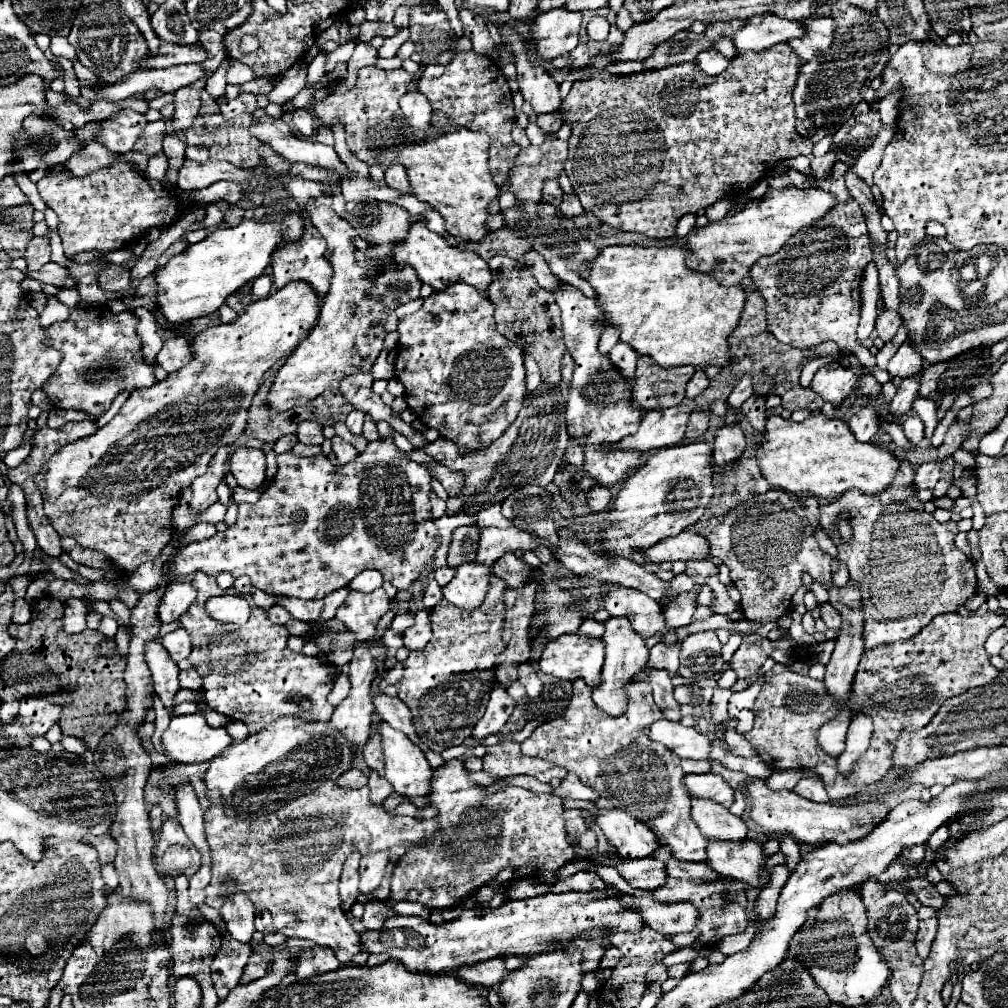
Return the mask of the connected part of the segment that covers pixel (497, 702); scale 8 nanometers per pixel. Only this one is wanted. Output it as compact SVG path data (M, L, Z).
M495 685L493 691L491 691L487 711L485 711L483 719L475 725L475 731L473 731L471 737L483 741L485 737L493 735L495 731L499 731L509 721L513 709L515 709L515 701L507 693L507 689L503 685Z

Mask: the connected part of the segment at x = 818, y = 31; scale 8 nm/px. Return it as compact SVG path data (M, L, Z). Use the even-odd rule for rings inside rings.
M807 17L801 19L801 25L805 29L803 37L789 39L789 47L803 59L811 59L811 55L819 55L831 47L831 35L835 31L835 21L829 17Z

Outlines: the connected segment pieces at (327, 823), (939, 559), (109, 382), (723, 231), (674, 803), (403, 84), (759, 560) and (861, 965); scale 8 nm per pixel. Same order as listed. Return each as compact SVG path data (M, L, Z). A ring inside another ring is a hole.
M335 781L321 783L315 791L303 795L303 799L293 799L293 803L287 803L289 815L287 815L287 807L279 807L277 811L271 811L269 815L261 815L257 819L245 819L245 821L229 819L225 815L219 793L221 793L219 789L207 791L211 807L205 811L205 837L211 851L213 877L205 889L205 903L213 909L219 909L223 903L221 887L231 879L255 905L257 931L261 933L277 931L277 933L283 933L285 937L311 939L319 943L321 947L333 949L335 957L341 963L349 963L353 955L361 951L359 933L351 927L347 913L339 909L337 885L339 885L339 877L341 877L347 855L355 851L359 851L361 855L367 855L369 851L385 851L403 841L419 843L431 837L433 829L441 829L441 823L437 819L417 821L415 817L391 817L383 807L375 807L369 801L367 787L359 791L351 791L351 789L341 789ZM371 815L375 815L375 823L367 823Z
M901 461L901 471L897 471L893 483L885 491L875 495L863 495L861 491L847 491L835 503L821 507L821 525L825 531L831 531L831 523L835 515L847 507L851 511L851 525L855 539L851 547L843 547L837 543L839 559L847 563L851 581L859 583L863 591L863 613L865 613L865 649L877 647L879 643L893 643L893 641L907 641L915 637L935 615L957 611L965 605L965 601L977 591L977 577L975 577L975 563L955 549L955 535L959 533L957 523L939 523L931 513L925 513L923 501L919 501L917 491L913 489L913 475L915 467Z
M75 305L69 319L45 329L45 343L61 353L61 365L43 385L45 395L55 407L81 409L89 415L103 415L113 399L125 389L151 387L153 369L141 359L141 339L135 331L139 319L131 311L113 315L109 309Z
M767 189L761 199L749 201L743 211L727 215L721 221L707 223L705 227L697 227L689 233L687 249L691 255L687 257L687 269L713 275L723 287L739 285L747 275L751 265L765 255L775 255L787 243L799 227L807 227L807 223L815 223L819 215L831 211L831 203L837 203L835 195L825 193L821 189Z
M577 679L573 697L563 717L537 727L533 735L521 743L523 755L541 757L575 773L585 785L595 787L601 797L615 799L617 809L623 809L635 819L645 821L663 839L663 847L673 851L681 861L707 861L707 839L691 819L691 799L683 785L683 769L679 757L667 747L647 739L643 729L661 719L663 713L653 701L651 685L633 681L627 685L629 705L625 715L609 717L599 711L591 699L591 687Z
M365 67L359 71L357 85L351 91L347 91L343 83L329 85L331 95L323 101L313 101L313 115L327 125L331 125L333 119L343 119L347 145L355 157L367 165L403 165L415 197L439 211L445 219L447 233L463 243L479 241L487 233L487 205L499 197L499 187L495 187L487 167L489 139L483 133L457 127L431 133L417 143L407 141L403 129L395 129L395 115L399 111L399 99L407 93L411 81L413 75L405 69L383 71Z
M769 489L767 493L753 495L739 503L717 527L713 527L707 535L711 555L719 557L731 569L733 585L741 593L745 619L767 623L767 619L787 615L791 609L791 597L801 587L803 573L809 573L813 581L829 589L831 555L821 551L813 533L815 527L805 517L805 507L799 497L783 489ZM765 579L773 579L775 587L763 589Z
M845 889L839 895L829 895L819 905L819 913L813 921L807 921L793 935L787 947L787 957L797 959L813 975L815 985L825 991L831 1003L845 1007L861 1007L881 993L891 969L887 967L883 955L873 945L867 933L867 915L861 895L855 889ZM829 925L829 927L817 927Z

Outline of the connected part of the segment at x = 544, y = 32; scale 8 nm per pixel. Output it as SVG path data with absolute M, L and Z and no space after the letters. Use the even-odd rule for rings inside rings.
M563 7L539 13L529 25L541 59L553 59L569 53L579 41L581 13L571 13Z

